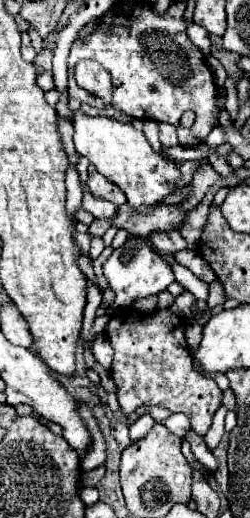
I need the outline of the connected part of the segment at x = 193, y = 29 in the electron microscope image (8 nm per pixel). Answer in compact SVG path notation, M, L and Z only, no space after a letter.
M191 23L187 27L187 33L189 33L189 39L201 49L201 53L205 53L205 57L211 55L211 41L205 37L205 29L197 23Z

